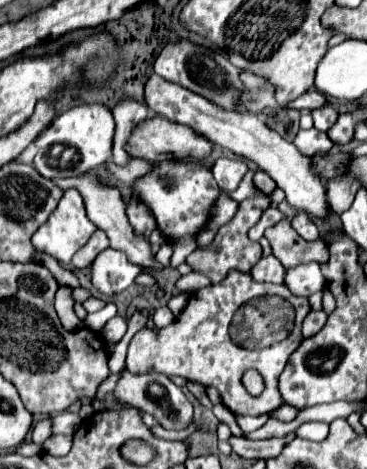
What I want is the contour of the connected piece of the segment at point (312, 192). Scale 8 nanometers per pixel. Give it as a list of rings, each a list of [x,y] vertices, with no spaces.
[[[152,75],[144,85],[144,101],[148,109],[152,109],[156,115],[164,115],[174,123],[188,125],[196,133],[210,139],[214,145],[230,149],[232,153],[256,163],[258,169],[262,169],[276,181],[276,185],[286,193],[288,205],[294,207],[296,211],[304,211],[316,219],[328,217],[330,205],[326,199],[326,185],[324,179],[312,171],[312,159],[304,157],[290,141],[282,139],[274,129],[264,125],[262,117],[242,115],[238,111],[226,111],[210,103],[208,99],[202,99],[192,91],[186,91],[184,87],[164,81],[158,75]]]

